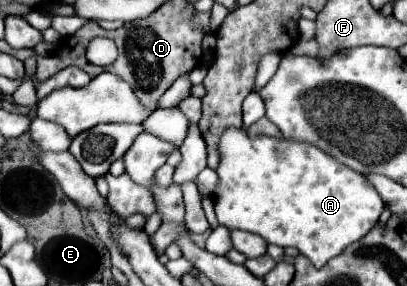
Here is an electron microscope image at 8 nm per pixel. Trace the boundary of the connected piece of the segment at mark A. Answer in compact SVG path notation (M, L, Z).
M227 128L219 142L219 154L219 184L215 196L215 214L219 224L227 226L229 230L239 228L259 234L265 242L277 244L281 248L293 246L305 254L315 264L315 268L321 268L349 244L363 238L381 216L383 200L375 188L361 174L339 164L335 158L311 144L275 140L269 136L251 140L243 128Z

